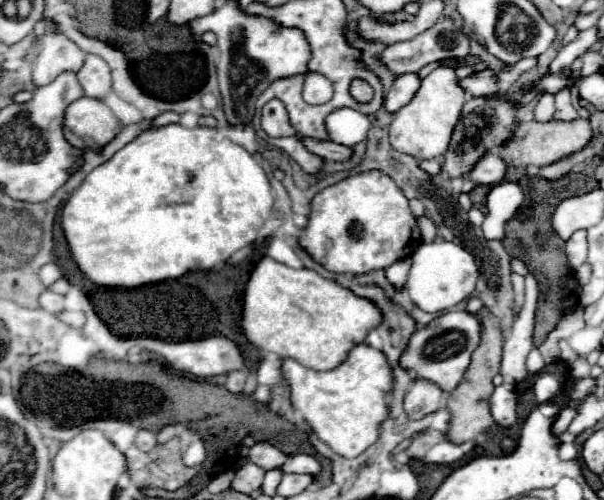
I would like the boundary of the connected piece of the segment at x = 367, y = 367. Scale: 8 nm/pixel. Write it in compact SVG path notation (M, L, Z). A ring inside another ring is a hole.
M365 343L355 345L349 357L331 371L307 369L293 359L281 363L283 379L291 387L291 405L303 415L311 431L343 457L357 457L377 441L379 425L387 417L385 395L391 391L393 375L385 355Z

